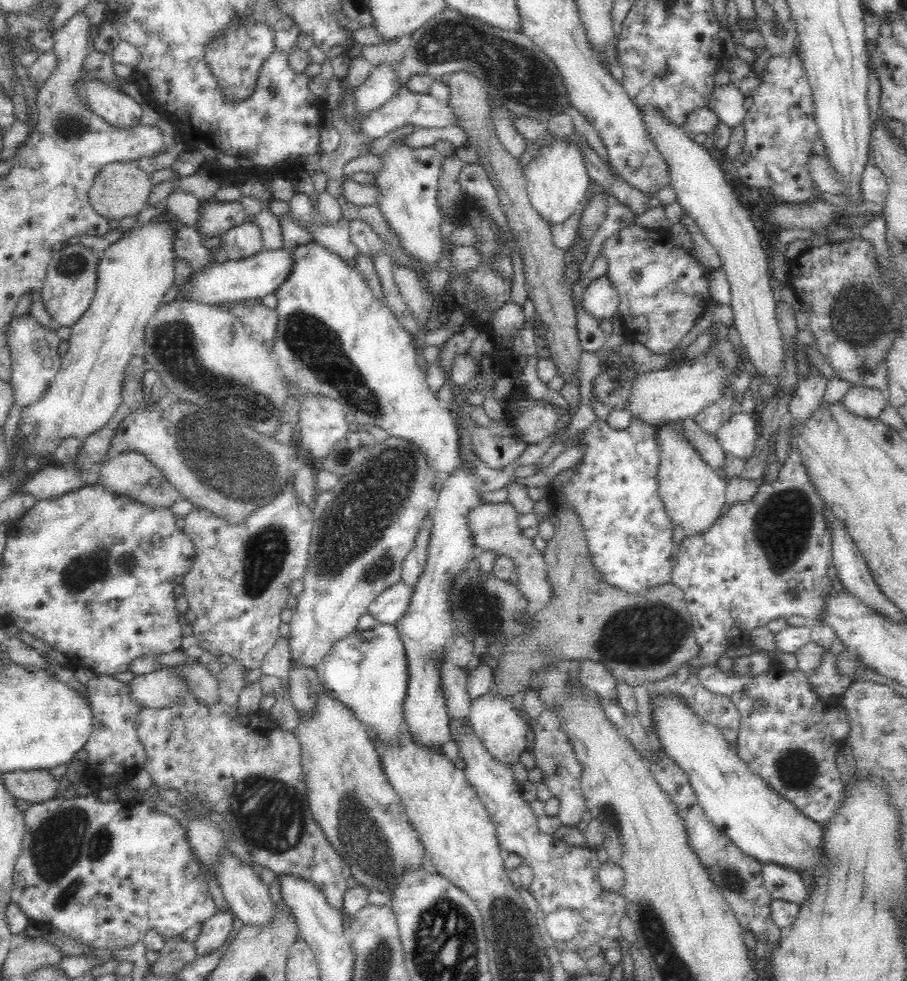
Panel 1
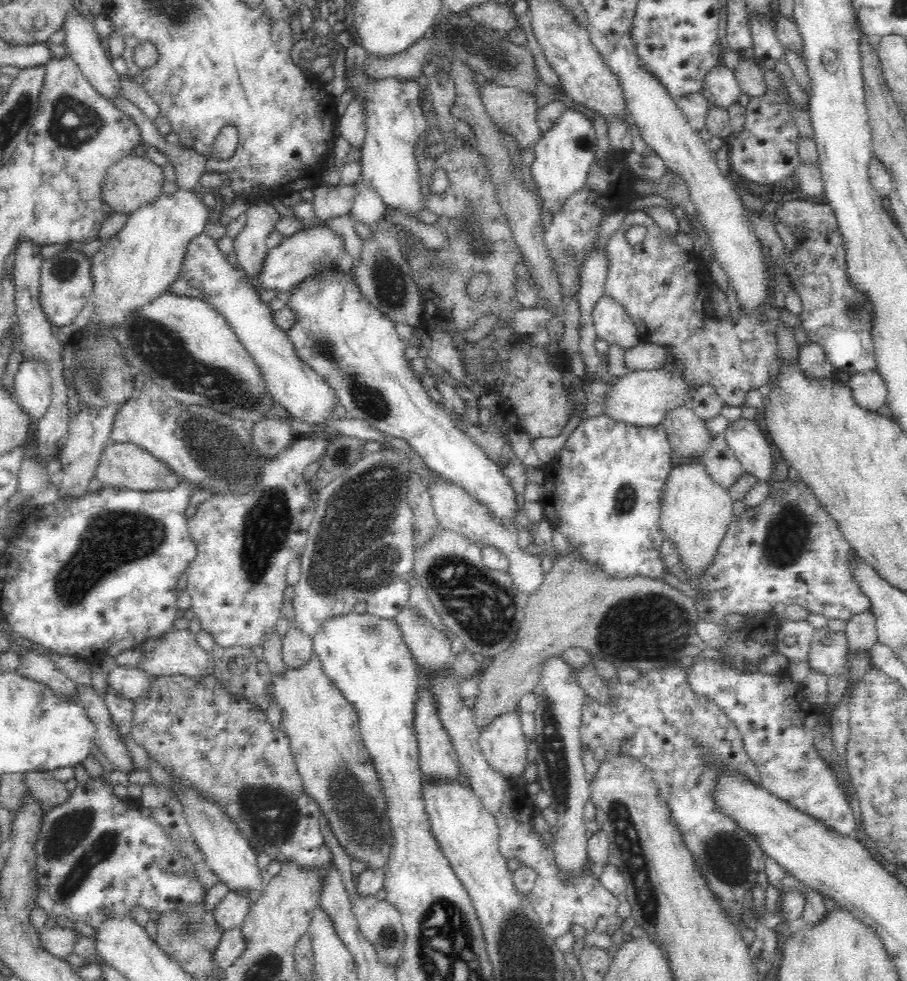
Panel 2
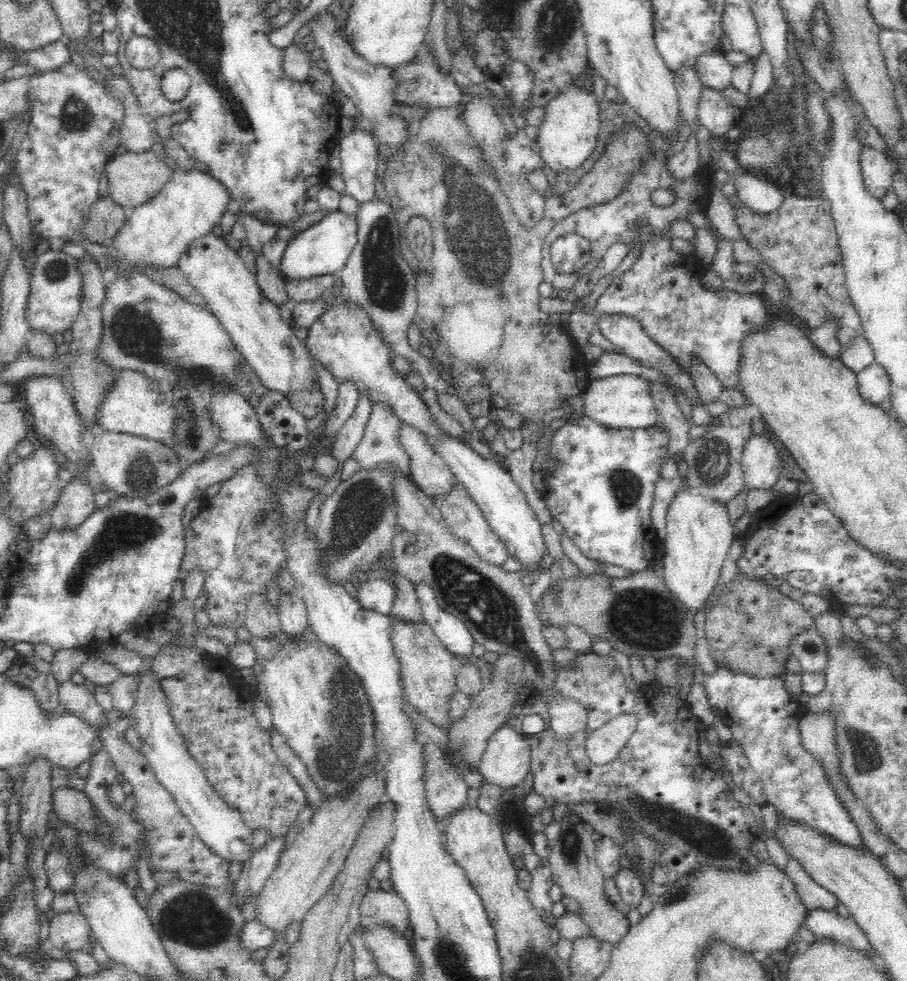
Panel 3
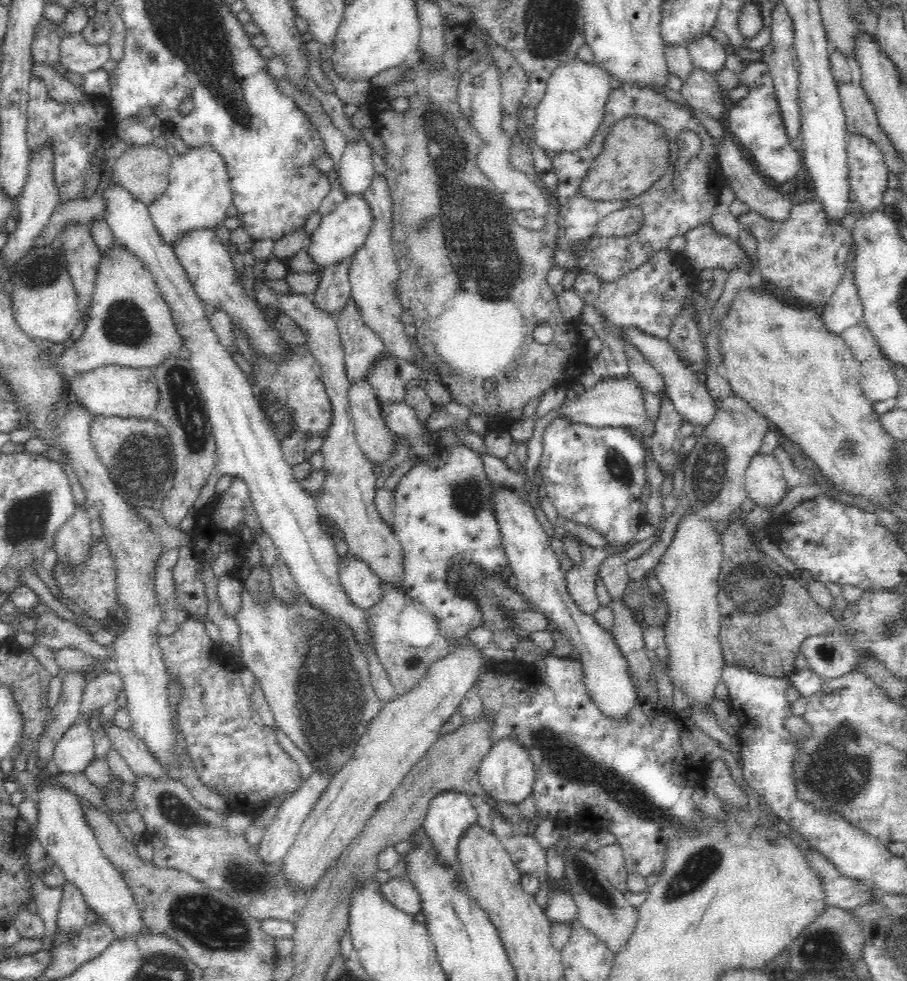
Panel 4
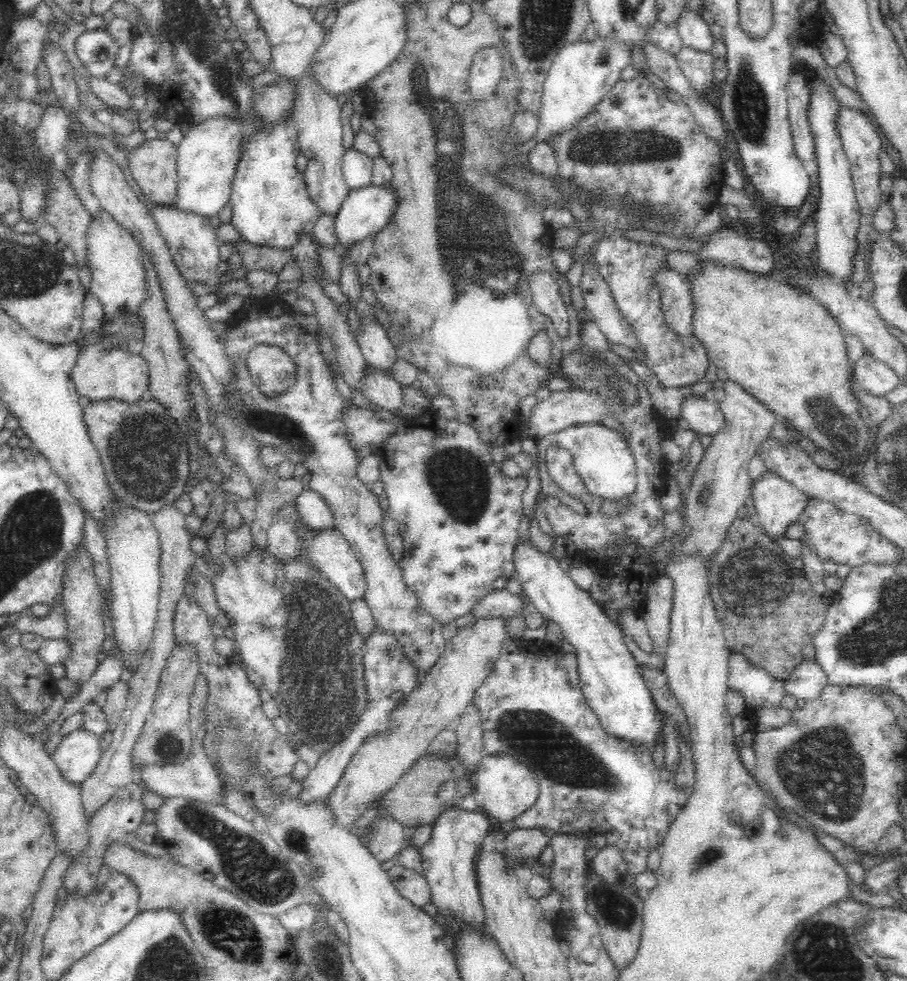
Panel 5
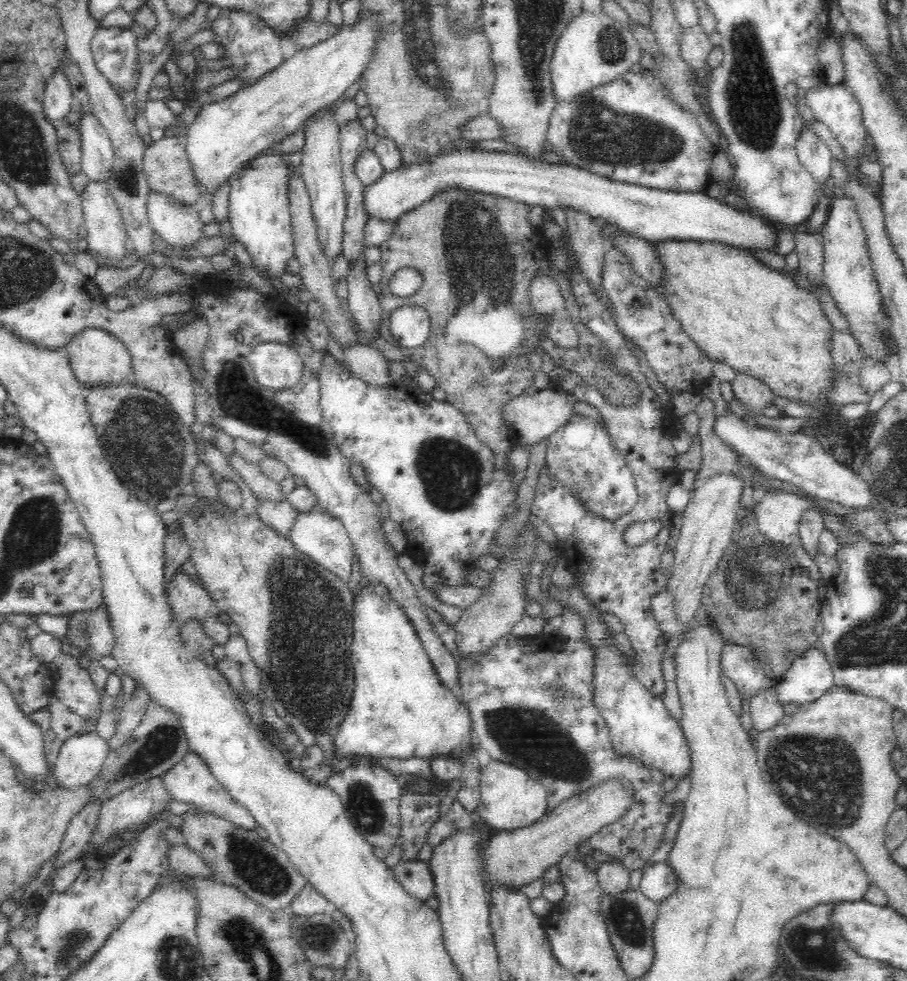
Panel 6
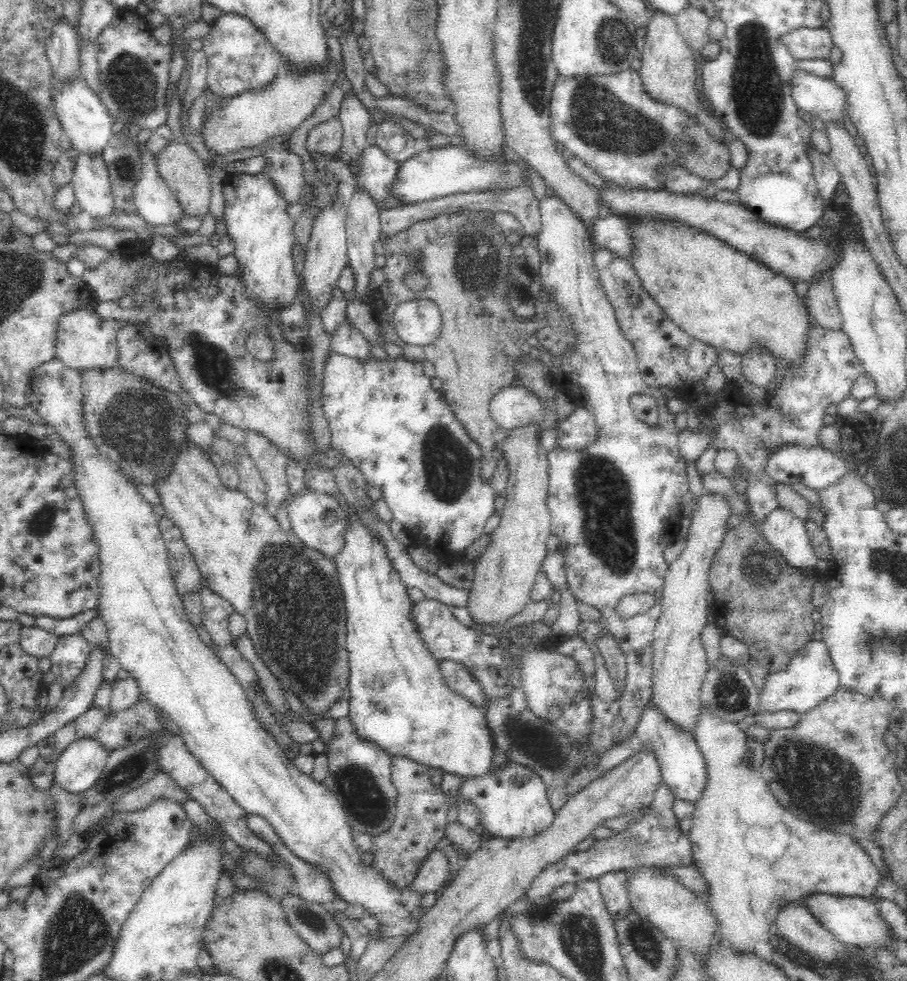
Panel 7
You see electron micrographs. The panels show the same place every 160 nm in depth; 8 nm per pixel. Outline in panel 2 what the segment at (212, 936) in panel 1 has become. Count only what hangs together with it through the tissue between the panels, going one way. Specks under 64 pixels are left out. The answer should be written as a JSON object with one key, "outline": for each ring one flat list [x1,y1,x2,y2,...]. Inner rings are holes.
{"outline":[[229,890,228,894,220,900,220,904,215,907,217,922,223,930,237,928,246,919,250,906,255,898,249,890]]}

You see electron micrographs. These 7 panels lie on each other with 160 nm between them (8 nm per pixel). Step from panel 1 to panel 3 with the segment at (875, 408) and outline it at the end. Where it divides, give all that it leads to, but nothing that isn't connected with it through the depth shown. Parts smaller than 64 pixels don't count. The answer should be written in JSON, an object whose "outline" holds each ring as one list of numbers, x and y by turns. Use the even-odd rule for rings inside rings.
{"outline":[[871,362,857,374,858,387,861,396,872,405,880,405,891,396,891,379,886,368]]}

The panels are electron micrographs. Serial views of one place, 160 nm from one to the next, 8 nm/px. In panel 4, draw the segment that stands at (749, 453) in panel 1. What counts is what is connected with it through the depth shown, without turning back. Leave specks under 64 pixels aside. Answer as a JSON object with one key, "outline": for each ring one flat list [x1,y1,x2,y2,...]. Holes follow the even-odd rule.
{"outline":[[758,454,750,462,745,476,747,498,762,510,774,510,791,492,784,472,774,454]]}

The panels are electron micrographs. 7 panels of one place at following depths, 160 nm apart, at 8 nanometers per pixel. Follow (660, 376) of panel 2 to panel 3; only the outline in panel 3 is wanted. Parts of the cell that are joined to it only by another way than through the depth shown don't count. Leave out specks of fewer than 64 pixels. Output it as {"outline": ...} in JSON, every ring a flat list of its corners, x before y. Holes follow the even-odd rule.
{"outline":[[616,374,591,380,585,390,581,393,584,399,582,412,596,424,611,429,649,429,658,420,657,411,650,397,648,381,640,375]]}

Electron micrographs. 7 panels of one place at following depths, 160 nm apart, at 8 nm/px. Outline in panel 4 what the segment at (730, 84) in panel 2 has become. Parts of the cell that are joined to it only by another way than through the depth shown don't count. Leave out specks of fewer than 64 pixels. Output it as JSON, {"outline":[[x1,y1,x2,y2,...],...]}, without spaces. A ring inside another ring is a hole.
{"outline":[[709,33,690,38,686,42,686,47,694,66,702,67,714,74,715,70,725,66,726,49,720,46]]}

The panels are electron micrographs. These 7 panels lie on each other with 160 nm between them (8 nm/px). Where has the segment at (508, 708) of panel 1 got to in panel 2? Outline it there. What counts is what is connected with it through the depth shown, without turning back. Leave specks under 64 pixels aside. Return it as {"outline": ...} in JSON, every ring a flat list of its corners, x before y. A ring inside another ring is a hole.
{"outline":[[510,711,496,718,479,733,484,758,494,772,504,778,518,778,526,764,526,738,520,724,521,713]]}

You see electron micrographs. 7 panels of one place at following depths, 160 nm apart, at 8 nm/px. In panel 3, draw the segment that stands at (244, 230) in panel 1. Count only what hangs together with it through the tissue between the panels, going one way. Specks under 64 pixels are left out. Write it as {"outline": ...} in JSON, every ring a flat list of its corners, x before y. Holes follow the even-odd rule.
{"outline":[[254,255,256,260,256,280,259,289,262,294,278,308,294,308,295,300,288,297,288,291,286,291,285,281,265,260,263,255]]}

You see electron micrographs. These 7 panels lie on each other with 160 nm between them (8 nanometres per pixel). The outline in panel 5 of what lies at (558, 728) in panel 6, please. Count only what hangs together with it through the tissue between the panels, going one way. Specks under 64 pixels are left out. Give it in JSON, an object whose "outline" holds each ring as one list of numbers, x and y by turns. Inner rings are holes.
{"outline":[[508,639,496,664,485,681,476,688,471,700,482,721,483,750,490,756,505,754,514,757,520,764,529,767,542,790,536,804,521,817,515,818,513,826,550,828,558,834,588,839,602,834,608,845,622,853,628,871,638,876,648,870,648,855,658,849,666,838,670,825,688,800,688,792,676,786,675,775,670,774,665,767,656,768,652,752,645,746,639,749,631,742,608,734,601,727,599,718,582,692,577,659,576,652,524,654,520,642]]}

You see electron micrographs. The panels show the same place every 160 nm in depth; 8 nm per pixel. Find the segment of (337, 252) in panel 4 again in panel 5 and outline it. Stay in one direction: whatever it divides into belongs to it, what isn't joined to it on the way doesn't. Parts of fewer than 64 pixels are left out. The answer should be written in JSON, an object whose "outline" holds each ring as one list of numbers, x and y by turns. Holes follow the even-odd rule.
{"outline":[[388,182,386,184,371,184,365,187,352,189,348,192,346,200,342,202,341,209,338,210,338,216,334,220,333,232,338,235,338,246,348,243,354,244,382,230,390,220,392,220,400,204,400,195,396,187]]}

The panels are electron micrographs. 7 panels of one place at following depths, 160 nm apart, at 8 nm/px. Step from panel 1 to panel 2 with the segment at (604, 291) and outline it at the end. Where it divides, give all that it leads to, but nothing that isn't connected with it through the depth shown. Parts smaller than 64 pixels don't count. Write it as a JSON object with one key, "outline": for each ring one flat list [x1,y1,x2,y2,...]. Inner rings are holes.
{"outline":[[603,294,592,312,597,338,628,348,640,344,640,333,636,323,623,306]]}

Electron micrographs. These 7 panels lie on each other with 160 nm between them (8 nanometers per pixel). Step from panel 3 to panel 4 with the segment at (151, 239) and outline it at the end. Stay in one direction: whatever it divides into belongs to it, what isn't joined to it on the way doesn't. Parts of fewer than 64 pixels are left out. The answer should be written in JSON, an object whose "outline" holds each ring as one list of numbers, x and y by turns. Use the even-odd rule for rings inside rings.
{"outline":[[204,141,199,143,197,147,187,147,184,154,175,153,171,157,171,168,169,175,169,185,166,194,162,194,156,202,149,205,150,215,154,219,154,223,158,226,158,231,162,237,173,246,173,240,181,235,184,231,195,229,198,227,214,228,222,224,227,218,226,210,233,204,233,192,231,187,228,167,226,167,226,159,224,155,214,147,214,143]]}

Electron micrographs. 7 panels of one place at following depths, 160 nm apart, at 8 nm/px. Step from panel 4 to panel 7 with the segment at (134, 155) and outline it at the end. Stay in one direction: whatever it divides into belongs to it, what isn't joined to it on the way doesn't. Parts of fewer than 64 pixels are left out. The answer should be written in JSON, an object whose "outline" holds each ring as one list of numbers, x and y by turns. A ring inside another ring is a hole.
{"outline":[[172,138,167,146,158,153,158,169,166,183,175,190,177,201,182,207,184,217,199,216,204,218,210,212,210,180,206,165,199,158,198,153,183,140]]}

